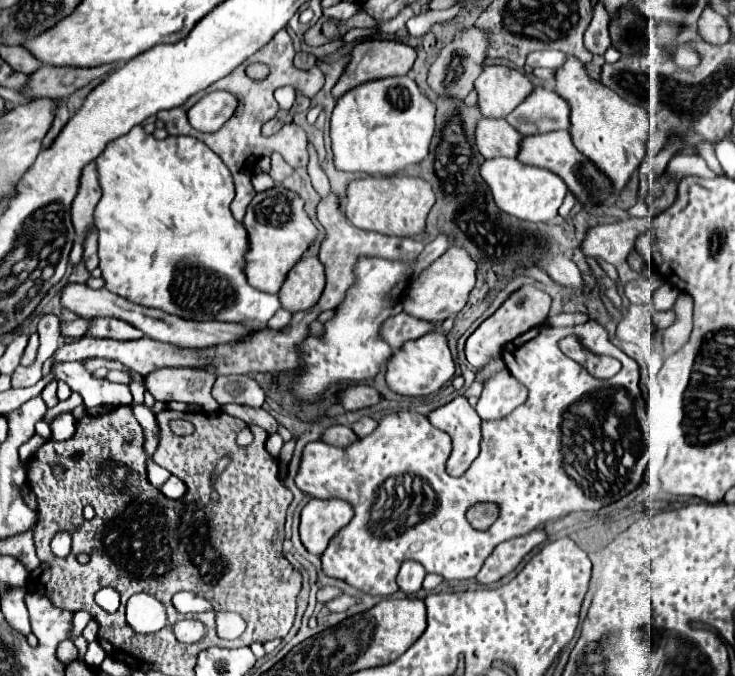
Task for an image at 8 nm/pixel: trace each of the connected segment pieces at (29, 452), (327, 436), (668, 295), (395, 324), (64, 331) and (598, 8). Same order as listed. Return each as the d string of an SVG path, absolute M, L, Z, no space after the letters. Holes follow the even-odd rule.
M33 436L29 442L25 442L25 444L19 448L19 458L21 458L21 460L29 460L29 458L37 452L37 448L39 448L43 442L45 442L43 438Z
M335 424L335 426L329 426L329 428L323 432L321 440L327 442L327 444L333 444L333 446L349 446L349 442L355 442L357 436L353 434L351 428L341 426L341 424ZM349 432L351 432L351 436L349 436Z
M661 284L657 290L655 290L655 296L653 296L653 304L655 304L655 310L671 310L675 298L677 298L679 290L671 284Z
M405 312L397 314L397 316L391 316L383 322L381 326L381 338L393 348L393 350L399 350L407 340L415 340L427 332L431 332L433 326L425 320L419 320L419 318L413 318Z
M75 318L71 322L61 322L61 336L63 338L79 338L87 334L89 322L85 318Z
M595 2L593 8L593 20L589 24L589 30L585 34L585 46L589 46L589 50L593 54L603 54L609 48L609 14L605 12L605 6L601 6L601 2Z

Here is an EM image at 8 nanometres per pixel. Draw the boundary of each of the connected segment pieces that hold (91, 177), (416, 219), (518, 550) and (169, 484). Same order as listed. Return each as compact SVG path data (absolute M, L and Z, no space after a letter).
M89 162L81 172L79 194L75 196L73 208L71 208L73 226L75 226L79 240L83 240L89 226L93 226L91 218L93 218L93 210L95 210L99 198L101 198L101 186L99 186L97 166L95 166L95 162Z
M399 174L397 178L367 176L349 184L345 214L357 228L379 232L385 236L413 238L425 232L425 218L433 204L435 192L423 178L411 178L403 174Z
M535 530L533 534L525 534L509 542L501 542L501 546L497 546L497 550L493 550L493 554L485 560L483 568L477 574L477 582L491 584L501 580L543 540L545 540L545 530Z
M171 476L171 478L163 484L161 492L163 492L167 498L171 498L171 500L179 500L179 498L183 498L183 496L185 496L187 488L185 488L185 484L183 484L179 478Z

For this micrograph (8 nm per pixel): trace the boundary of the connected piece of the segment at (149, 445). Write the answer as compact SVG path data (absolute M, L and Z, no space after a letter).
M157 401L152 408L149 408L147 404L129 404L133 416L137 418L137 422L143 426L145 430L145 448L149 450L149 456L155 452L157 448L157 438L155 438L155 413L156 411L162 411L169 409L168 405L164 402Z

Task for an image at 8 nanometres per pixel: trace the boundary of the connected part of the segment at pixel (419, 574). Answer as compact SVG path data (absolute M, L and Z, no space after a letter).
M403 562L401 570L399 570L399 576L397 576L397 586L401 592L405 594L415 594L421 590L421 582L425 578L425 568L419 564L419 562Z

